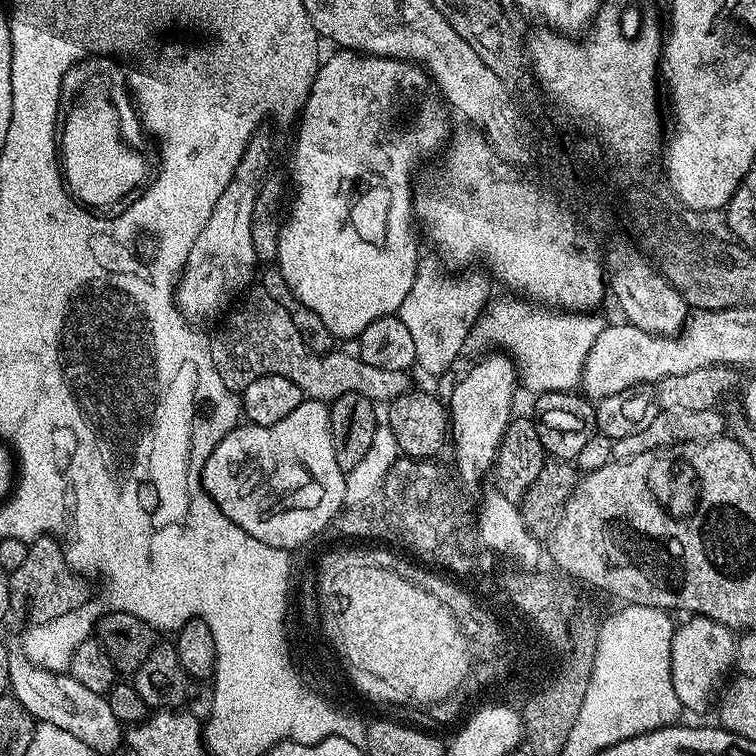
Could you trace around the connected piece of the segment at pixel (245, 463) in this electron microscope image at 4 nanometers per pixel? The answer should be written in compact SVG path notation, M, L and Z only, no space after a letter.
M327 403L320 408L298 406L300 416L292 416L292 424L274 422L276 432L243 432L236 427L236 440L222 438L206 458L202 473L202 488L222 510L230 522L242 526L246 534L266 542L266 546L293 550L300 540L324 525L337 505L344 501L344 474L334 458L334 442L328 431L330 408Z

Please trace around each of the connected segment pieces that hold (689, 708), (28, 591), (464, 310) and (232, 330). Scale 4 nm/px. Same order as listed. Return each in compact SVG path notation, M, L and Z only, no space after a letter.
M692 616L685 620L688 621L681 628L679 625L672 634L670 674L674 694L678 694L678 702L685 713L704 712L711 704L713 707L717 703L722 685L729 679L728 671L733 671L737 637L733 629L705 616Z
M40 536L29 543L26 562L22 562L22 566L8 577L11 611L21 612L32 624L45 624L54 618L62 618L62 614L70 614L70 610L89 603L84 580L85 577L68 564L60 541L51 536Z
M421 259L416 268L414 286L410 286L410 294L402 298L399 310L400 321L410 330L413 336L416 354L416 368L428 376L440 376L459 356L462 356L466 334L480 317L490 299L487 275L482 276L476 270L464 270L460 276L451 276L449 269L439 259Z
M263 290L255 291L249 291L235 305L237 308L223 317L225 320L220 333L210 340L216 369L222 374L222 382L226 382L232 392L243 393L254 378L267 376L290 378L294 386L304 391L307 399L325 402L337 400L342 394L358 394L373 402L391 402L409 391L408 372L382 370L379 366L370 366L370 362L362 362L359 355L347 356L341 350L323 354L310 350L310 346L302 342L302 334L298 334L294 327L294 318L290 318L287 303L270 298L270 294Z

